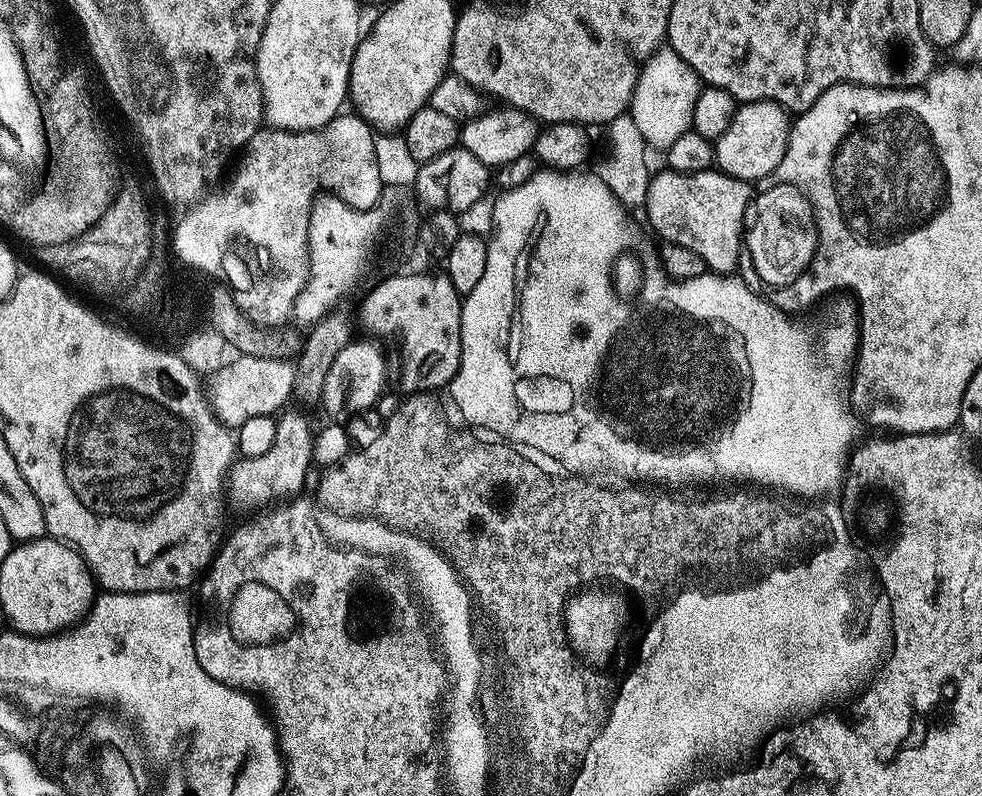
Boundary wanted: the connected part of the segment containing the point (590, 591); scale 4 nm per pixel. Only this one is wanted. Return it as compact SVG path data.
M594 584L584 589L575 591L569 597L564 608L564 626L568 638L568 644L572 651L577 654L586 664L596 668L607 667L606 664L613 658L620 646L624 626L628 622L628 608L623 598L612 588L600 588L601 585Z

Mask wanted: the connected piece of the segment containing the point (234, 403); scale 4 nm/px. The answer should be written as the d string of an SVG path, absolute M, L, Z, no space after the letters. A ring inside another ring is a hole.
M242 354L233 364L209 377L210 384L206 386L209 407L220 423L235 430L249 418L275 415L281 411L291 399L294 376L295 365L287 359Z

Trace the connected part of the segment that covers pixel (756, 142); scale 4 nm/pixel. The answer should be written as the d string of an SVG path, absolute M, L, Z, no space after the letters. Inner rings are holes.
M749 100L736 109L726 134L714 141L714 164L719 171L739 180L757 182L775 173L782 154L786 154L790 116L772 100Z

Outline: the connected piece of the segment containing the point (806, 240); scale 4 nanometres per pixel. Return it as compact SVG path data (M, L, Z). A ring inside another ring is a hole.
M773 183L771 187L765 192L757 191L748 201L748 209L744 215L742 244L746 249L747 259L748 256L752 259L752 268L756 271L757 278L772 288L784 288L811 269L812 259L816 253L816 219L810 202L793 184Z

